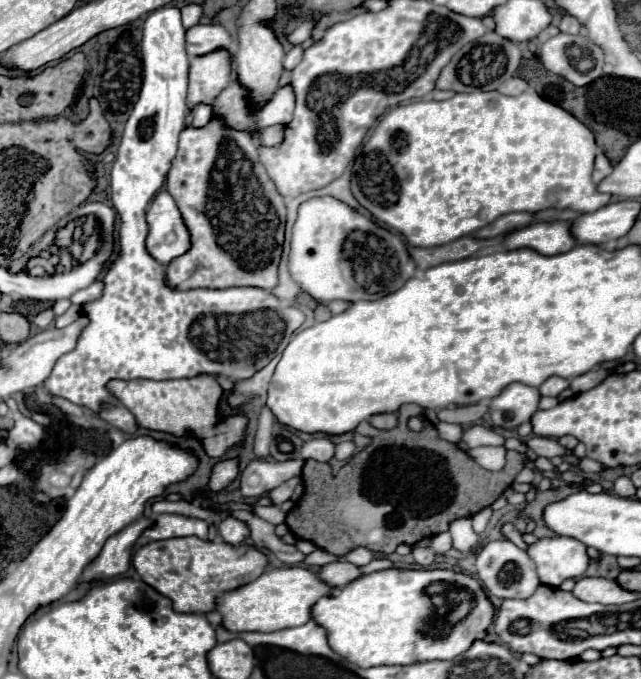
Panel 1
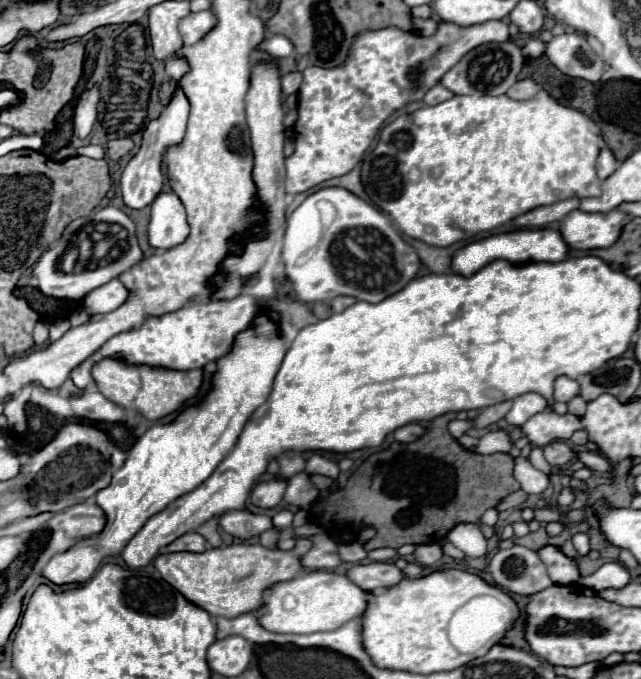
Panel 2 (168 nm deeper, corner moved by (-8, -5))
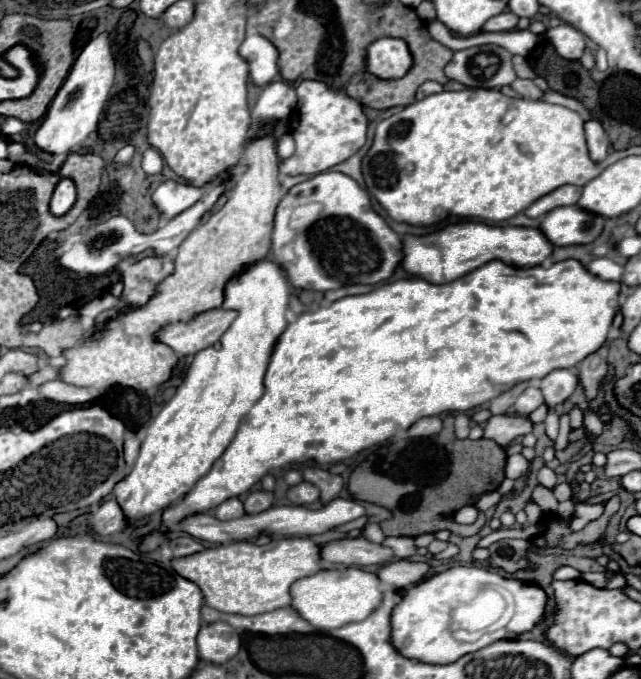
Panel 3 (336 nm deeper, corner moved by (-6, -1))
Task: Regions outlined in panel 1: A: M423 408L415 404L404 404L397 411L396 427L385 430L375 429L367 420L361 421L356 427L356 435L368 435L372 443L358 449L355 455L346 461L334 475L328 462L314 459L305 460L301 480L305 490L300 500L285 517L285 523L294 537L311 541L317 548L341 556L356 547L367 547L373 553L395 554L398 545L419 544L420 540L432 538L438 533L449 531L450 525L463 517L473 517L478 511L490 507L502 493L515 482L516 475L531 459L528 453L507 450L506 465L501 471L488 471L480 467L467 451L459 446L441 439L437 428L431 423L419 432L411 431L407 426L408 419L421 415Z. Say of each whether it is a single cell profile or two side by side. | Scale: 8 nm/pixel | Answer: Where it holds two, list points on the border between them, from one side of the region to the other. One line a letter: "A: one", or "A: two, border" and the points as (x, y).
A: one

